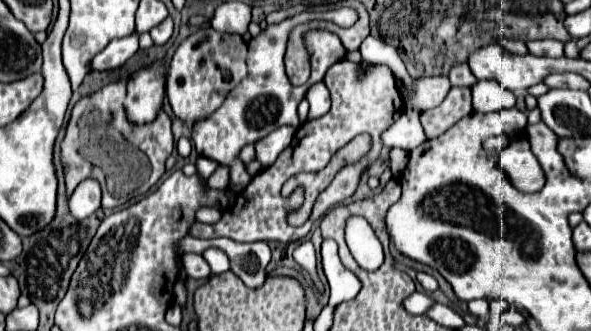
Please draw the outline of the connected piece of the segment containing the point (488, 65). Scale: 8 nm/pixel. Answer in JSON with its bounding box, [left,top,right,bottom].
[468,43,570,91]

